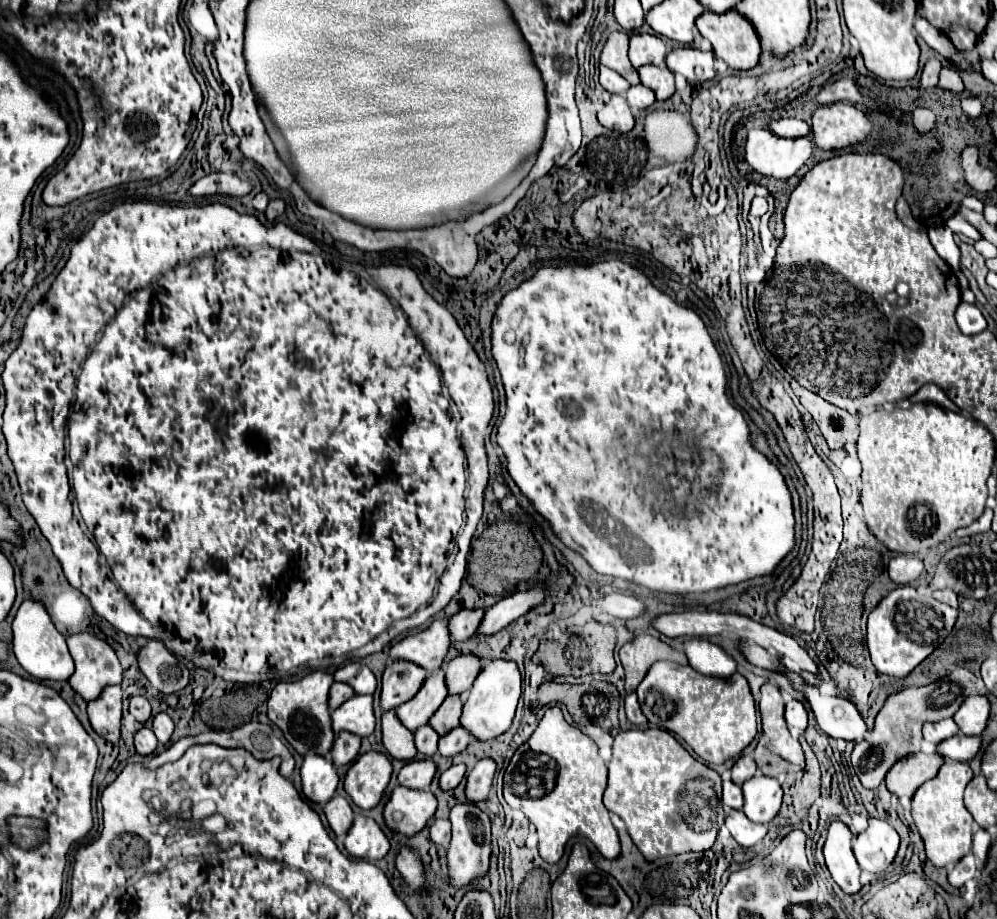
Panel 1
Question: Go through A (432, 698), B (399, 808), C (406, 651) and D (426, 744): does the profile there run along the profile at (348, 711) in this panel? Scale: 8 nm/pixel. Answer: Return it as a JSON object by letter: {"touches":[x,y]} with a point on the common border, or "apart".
{"A":"apart","B":"apart","C":"apart","D":"apart"}

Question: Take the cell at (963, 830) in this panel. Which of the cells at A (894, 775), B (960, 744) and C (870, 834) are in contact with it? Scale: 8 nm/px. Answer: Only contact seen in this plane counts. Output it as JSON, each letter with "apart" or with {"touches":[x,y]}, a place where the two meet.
{"A":{"touches":[928,779]},"B":{"touches":[956,760]},"C":"apart"}

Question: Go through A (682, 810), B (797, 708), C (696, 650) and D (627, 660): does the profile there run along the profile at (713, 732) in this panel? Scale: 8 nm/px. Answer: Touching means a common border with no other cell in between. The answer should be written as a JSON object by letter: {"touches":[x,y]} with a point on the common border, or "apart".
{"A":{"touches":[661,728]},"B":"apart","C":{"touches":[710,676]},"D":{"touches":[652,666]}}

